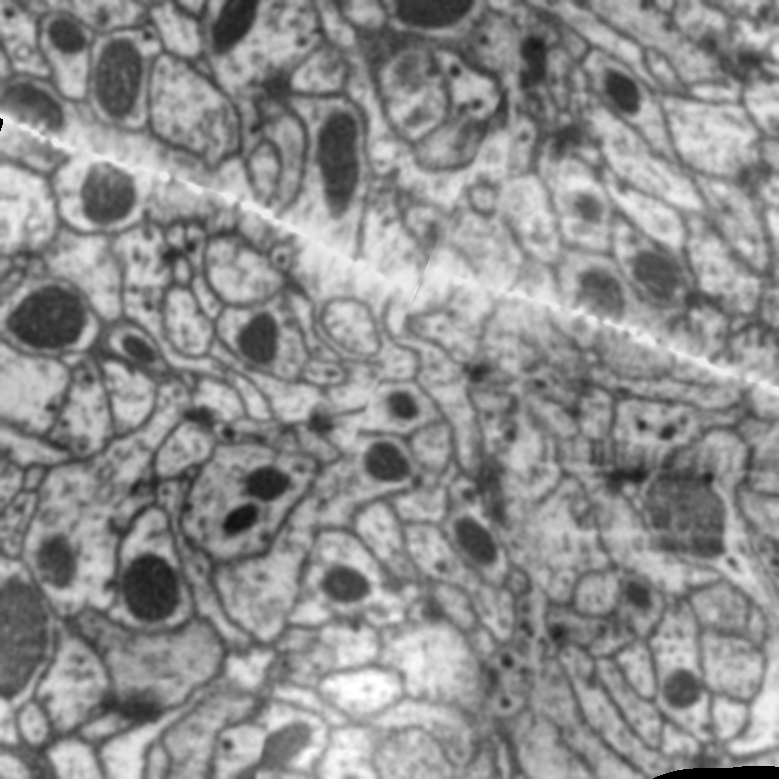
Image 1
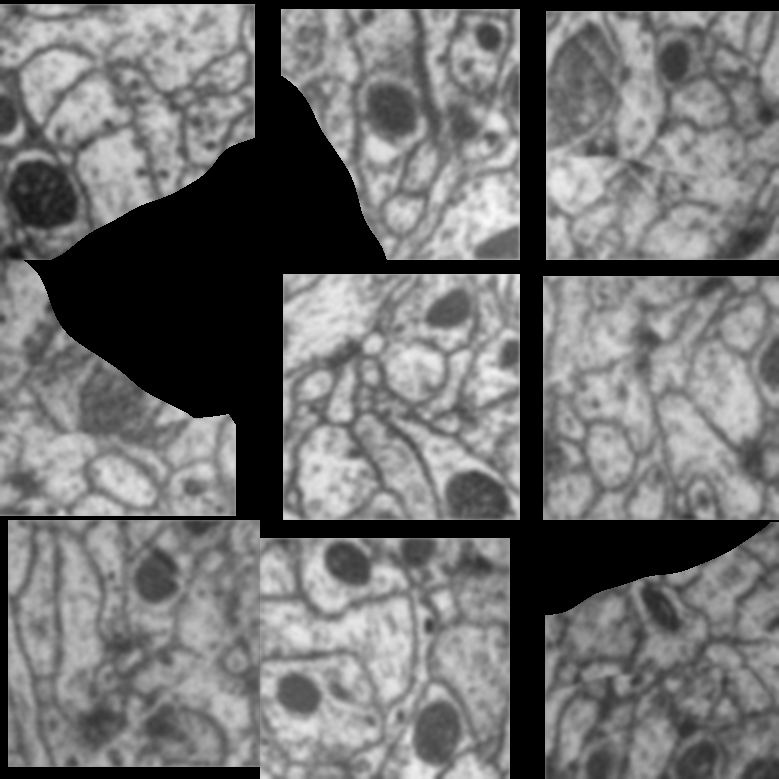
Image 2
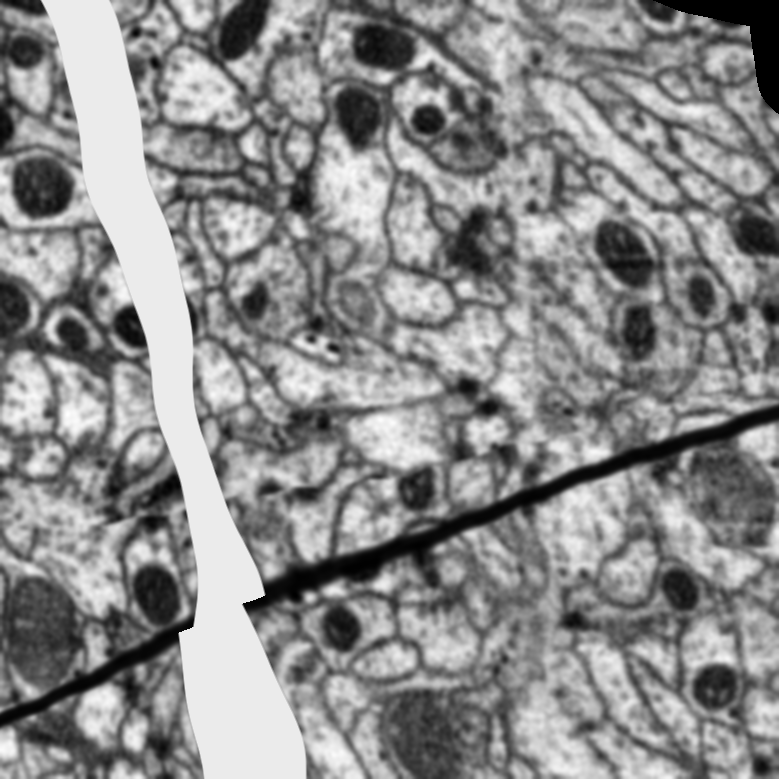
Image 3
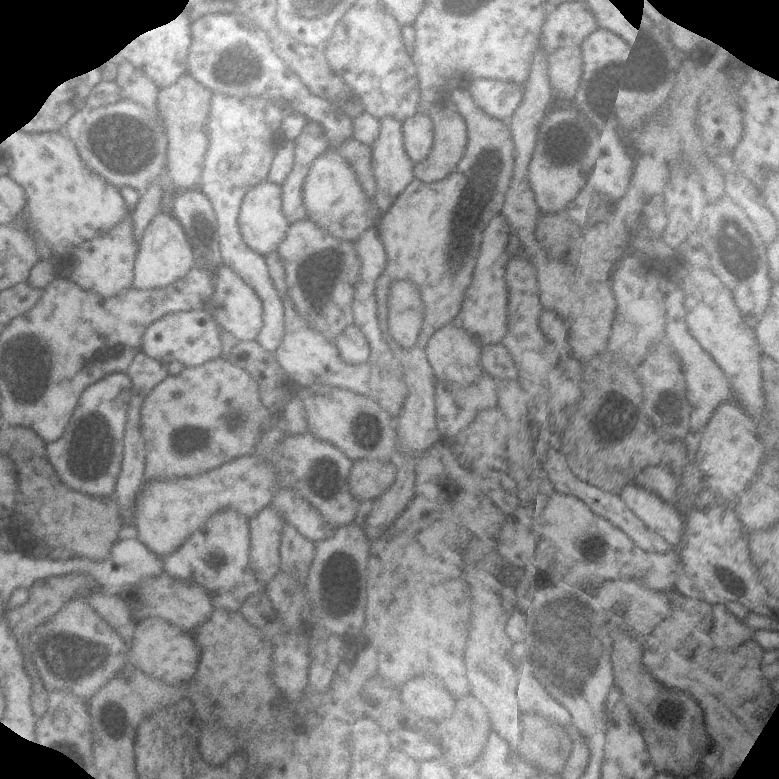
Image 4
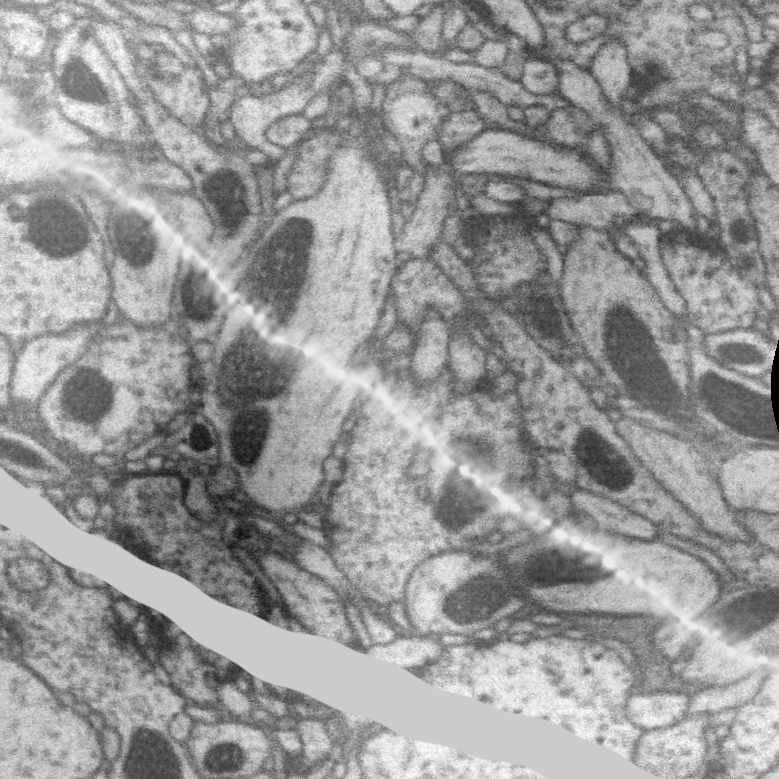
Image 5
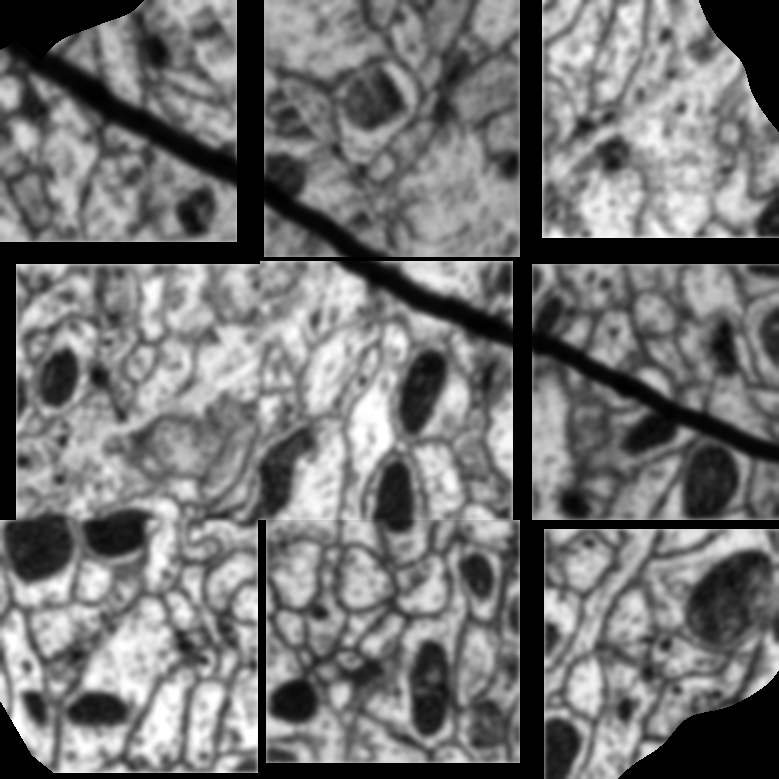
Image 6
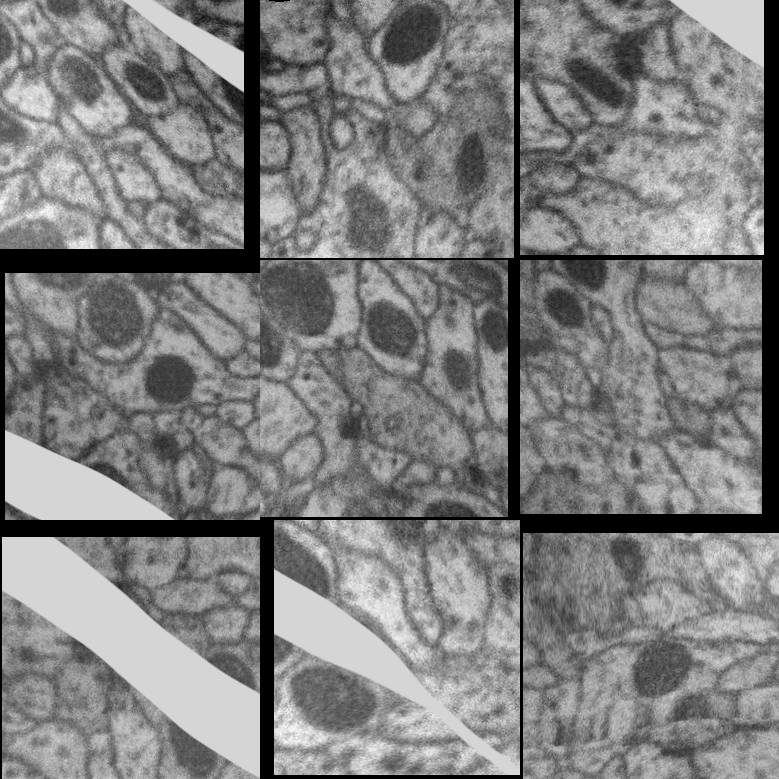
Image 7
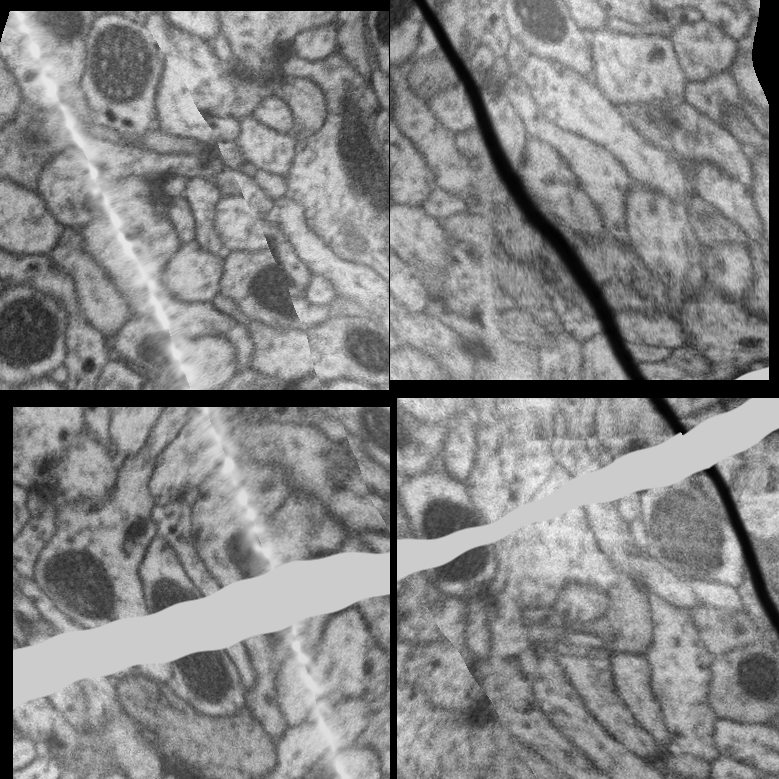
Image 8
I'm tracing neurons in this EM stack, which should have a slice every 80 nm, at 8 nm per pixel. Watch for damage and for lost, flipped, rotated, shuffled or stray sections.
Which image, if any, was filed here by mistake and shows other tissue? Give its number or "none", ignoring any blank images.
5

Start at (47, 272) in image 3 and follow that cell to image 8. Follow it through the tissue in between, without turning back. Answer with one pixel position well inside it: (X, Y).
(101, 305)

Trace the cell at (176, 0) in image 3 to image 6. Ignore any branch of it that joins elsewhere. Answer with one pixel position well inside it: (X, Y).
(207, 705)

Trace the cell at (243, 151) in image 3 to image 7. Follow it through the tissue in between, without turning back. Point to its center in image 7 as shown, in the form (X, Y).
(265, 200)

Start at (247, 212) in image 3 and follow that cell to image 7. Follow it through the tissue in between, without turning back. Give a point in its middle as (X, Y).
(229, 492)

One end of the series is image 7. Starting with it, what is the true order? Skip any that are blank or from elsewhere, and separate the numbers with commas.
7, 6, 8, 4, 1, 2, 3

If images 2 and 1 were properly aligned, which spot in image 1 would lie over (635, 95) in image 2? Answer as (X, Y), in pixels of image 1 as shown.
(643, 543)

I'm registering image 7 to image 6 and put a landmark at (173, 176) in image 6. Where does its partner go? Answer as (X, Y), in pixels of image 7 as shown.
(662, 555)

